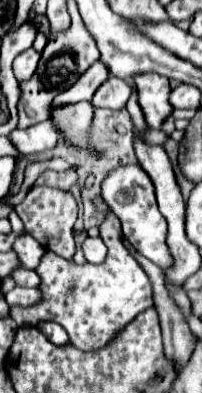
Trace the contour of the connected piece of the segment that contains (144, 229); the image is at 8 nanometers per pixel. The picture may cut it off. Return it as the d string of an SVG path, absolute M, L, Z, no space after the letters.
M121 165L109 171L109 175L101 183L101 197L105 203L113 209L113 213L119 217L123 225L125 237L131 241L131 245L149 261L159 265L161 269L169 269L173 259L167 247L167 223L165 217L157 209L155 191L149 175L141 169L141 165Z

